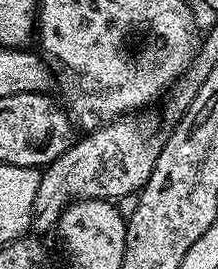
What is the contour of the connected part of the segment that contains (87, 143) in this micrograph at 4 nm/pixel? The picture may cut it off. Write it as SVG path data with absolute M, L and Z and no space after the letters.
M144 111L142 114L130 114L127 116L119 116L117 119L110 122L110 124L103 124L99 128L88 131L82 138L74 139L72 146L70 146L63 154L59 154L59 158L55 158L55 162L45 165L39 178L39 190L35 192L35 206L31 214L31 229L38 237L48 237L48 232L51 233L56 229L57 223L61 221L62 214L65 213L66 208L73 203L74 200L107 200L116 202L123 198L124 195L131 195L133 193L140 193L141 189L145 187L147 178L151 178L151 170L155 170L155 162L161 153L161 147L165 144L166 133L161 132L161 128L156 124L157 120L152 116L152 111Z

